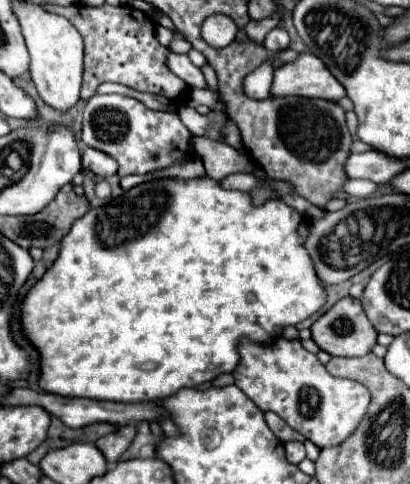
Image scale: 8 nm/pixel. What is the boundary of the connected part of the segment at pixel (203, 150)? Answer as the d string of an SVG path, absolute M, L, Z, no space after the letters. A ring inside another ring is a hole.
M193 135L193 149L201 157L207 175L217 181L221 181L229 173L251 173L255 169L249 157L239 155L227 143L215 143L211 139L201 139Z

